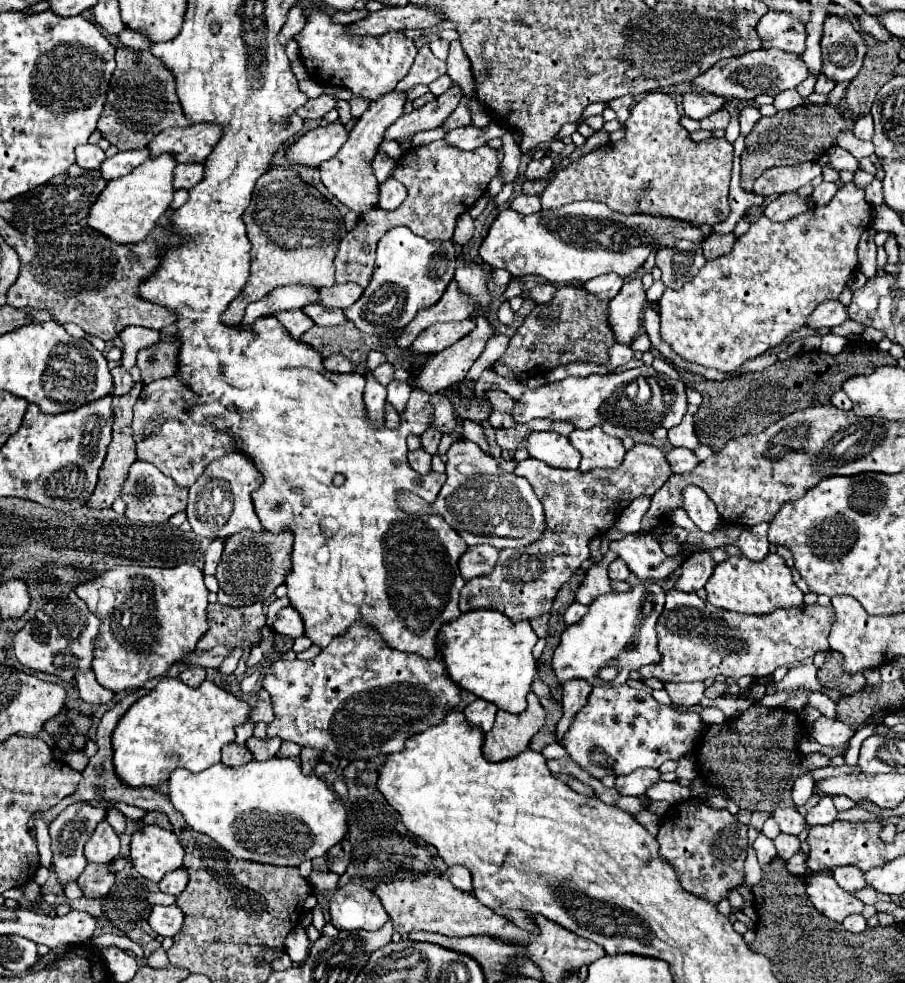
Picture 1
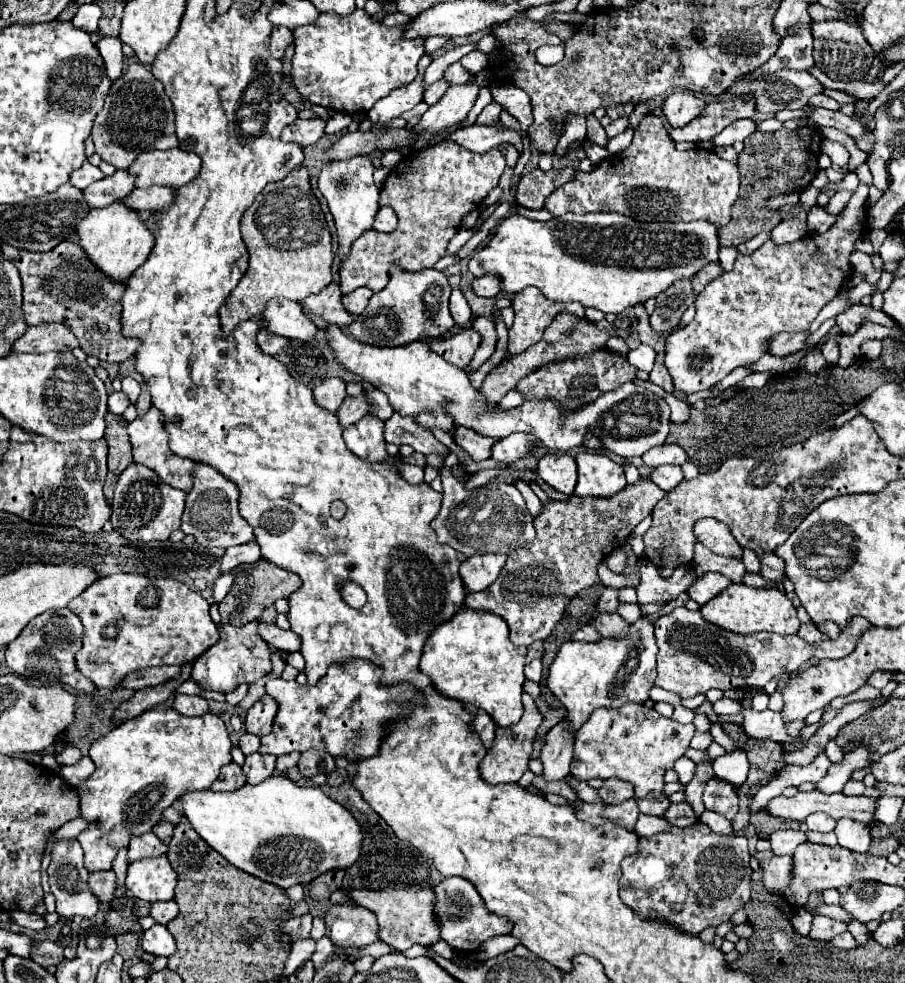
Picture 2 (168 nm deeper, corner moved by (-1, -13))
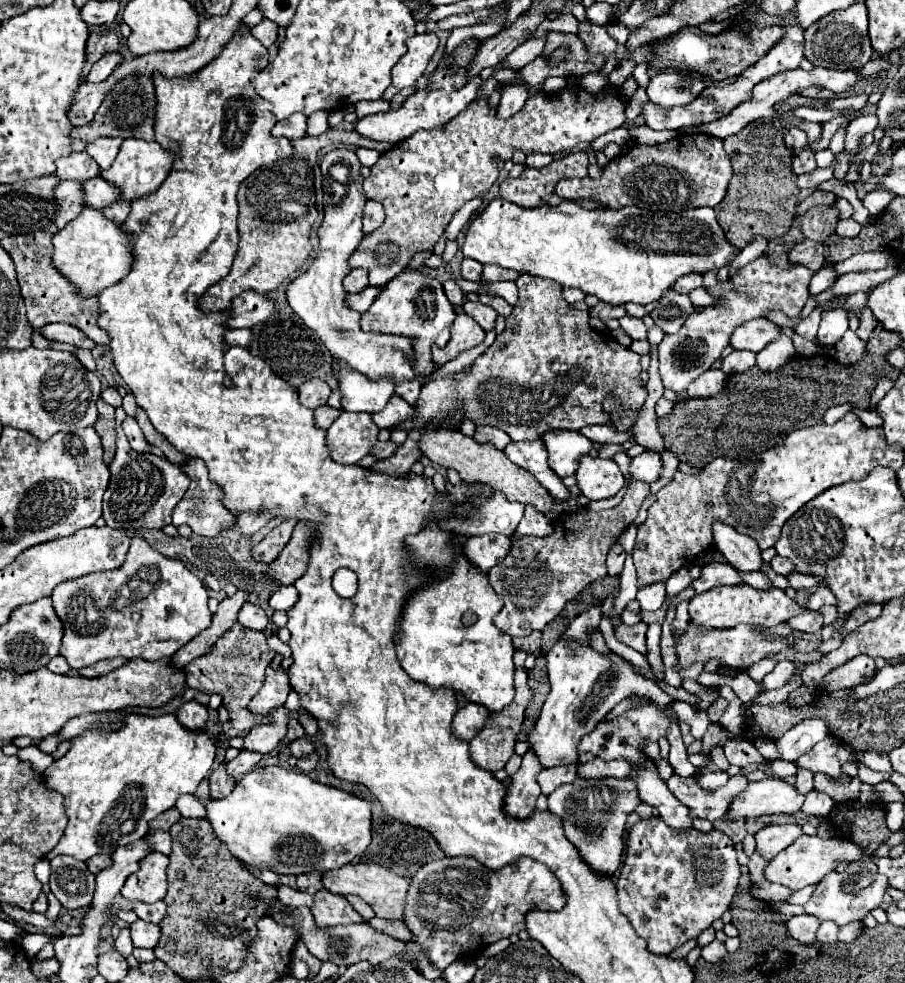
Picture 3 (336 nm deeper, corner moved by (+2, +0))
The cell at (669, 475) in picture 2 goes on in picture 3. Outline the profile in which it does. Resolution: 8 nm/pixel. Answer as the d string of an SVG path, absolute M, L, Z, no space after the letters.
M642 452L640 456L632 458L630 468L628 468L628 476L634 480L642 480L642 482L654 482L658 480L662 470L662 460L656 452Z

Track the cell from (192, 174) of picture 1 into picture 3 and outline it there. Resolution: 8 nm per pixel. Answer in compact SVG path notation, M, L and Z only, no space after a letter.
M96 176L92 180L86 180L82 184L82 190L86 190L86 198L82 200L84 206L96 208L96 210L100 210L104 206L110 206L116 200L120 200L120 190L112 184L108 184L106 180L102 180L100 176Z

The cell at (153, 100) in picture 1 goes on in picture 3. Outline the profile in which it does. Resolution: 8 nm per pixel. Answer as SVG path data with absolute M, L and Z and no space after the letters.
M130 76L122 80L122 84L118 84L108 94L108 98L102 102L90 124L74 128L70 134L72 138L80 138L86 142L96 140L100 136L122 136L122 138L138 138L150 142L154 140L154 106L156 98L154 98L152 80L146 76Z

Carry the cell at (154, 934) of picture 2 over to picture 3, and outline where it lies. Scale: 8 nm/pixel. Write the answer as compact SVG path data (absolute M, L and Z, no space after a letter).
M136 920L134 924L130 924L130 938L136 948L154 948L160 940L160 926Z

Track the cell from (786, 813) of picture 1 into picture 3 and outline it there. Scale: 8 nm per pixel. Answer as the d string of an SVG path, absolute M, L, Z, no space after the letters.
M784 824L784 826L766 826L762 828L756 838L756 852L772 860L780 850L788 848L796 838L802 836L802 828L798 824Z

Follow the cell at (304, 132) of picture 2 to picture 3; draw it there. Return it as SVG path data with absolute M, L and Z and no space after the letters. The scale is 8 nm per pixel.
M292 114L290 118L276 122L276 126L272 128L272 134L284 136L288 140L302 138L306 134L306 116L304 114Z

